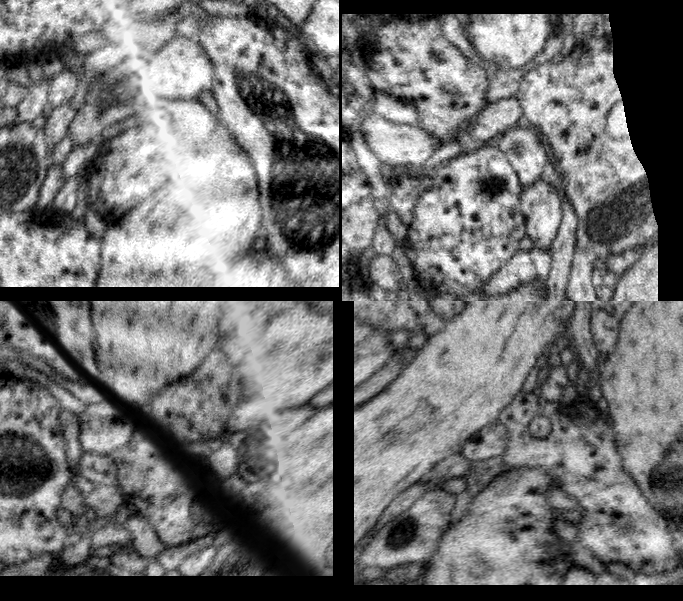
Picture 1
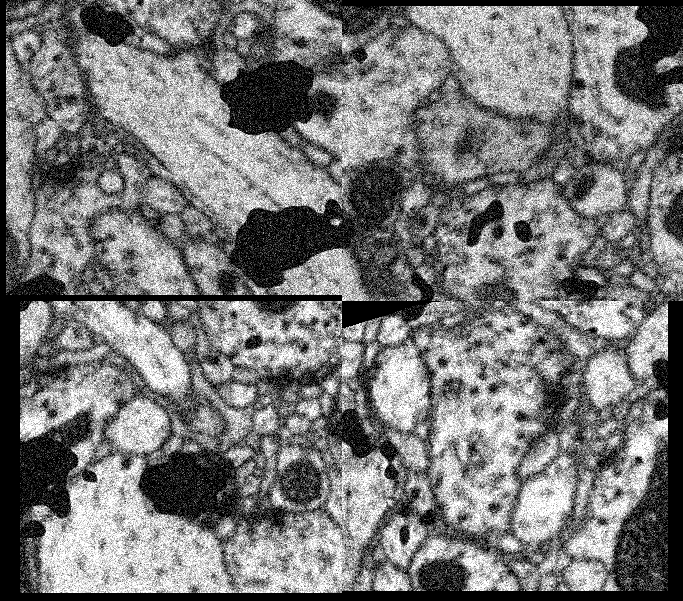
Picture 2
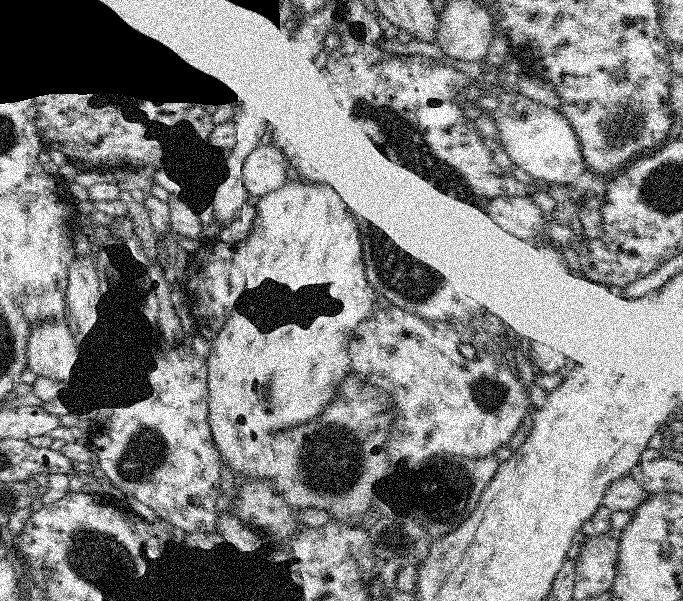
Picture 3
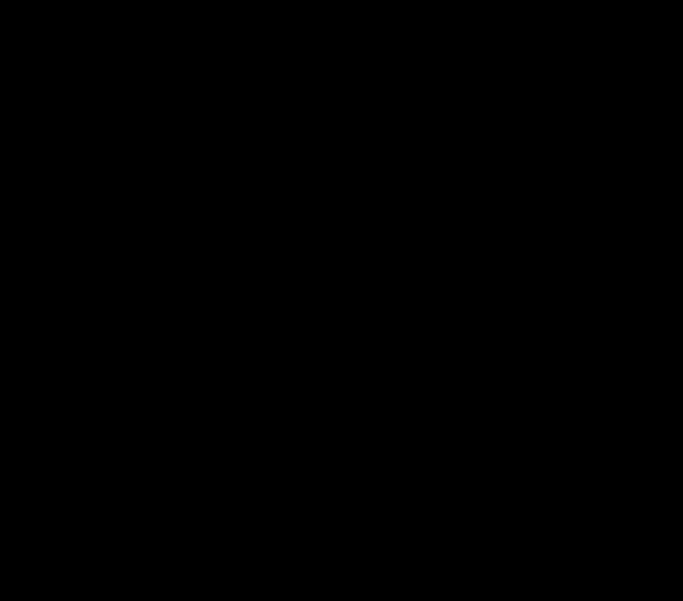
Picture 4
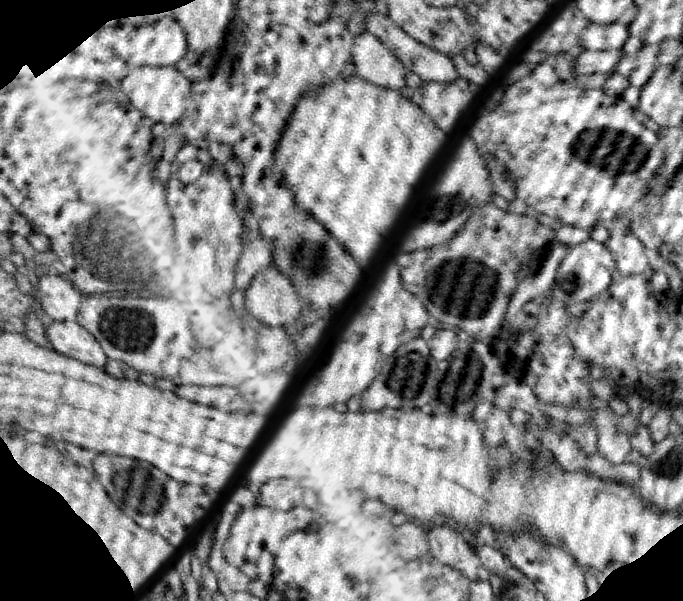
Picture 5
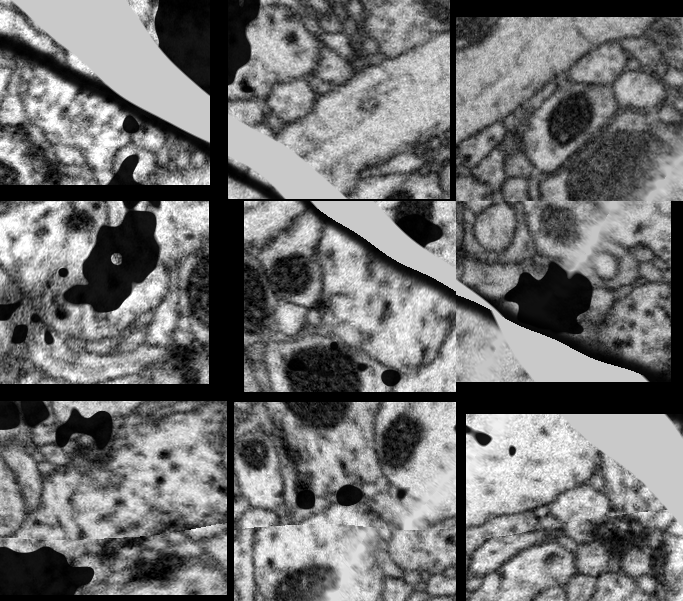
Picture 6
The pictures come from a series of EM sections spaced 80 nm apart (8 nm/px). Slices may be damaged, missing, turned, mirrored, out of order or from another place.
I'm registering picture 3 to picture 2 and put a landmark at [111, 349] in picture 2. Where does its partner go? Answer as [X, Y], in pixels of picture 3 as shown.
[335, 42]

